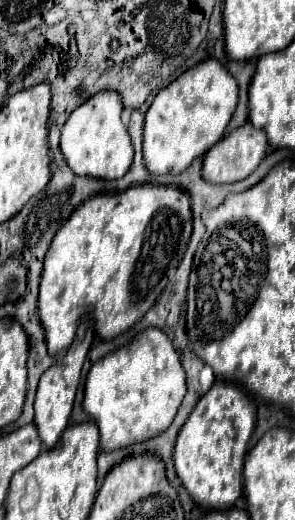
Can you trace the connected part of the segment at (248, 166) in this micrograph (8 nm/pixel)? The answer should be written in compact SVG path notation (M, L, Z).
M246 122L244 126L232 130L228 136L224 136L218 144L214 144L206 152L204 162L202 162L202 178L208 180L210 184L230 184L230 182L244 180L258 168L258 164L266 156L266 148L268 148L266 136L262 136L262 132L258 132L258 128L254 128L250 122Z

